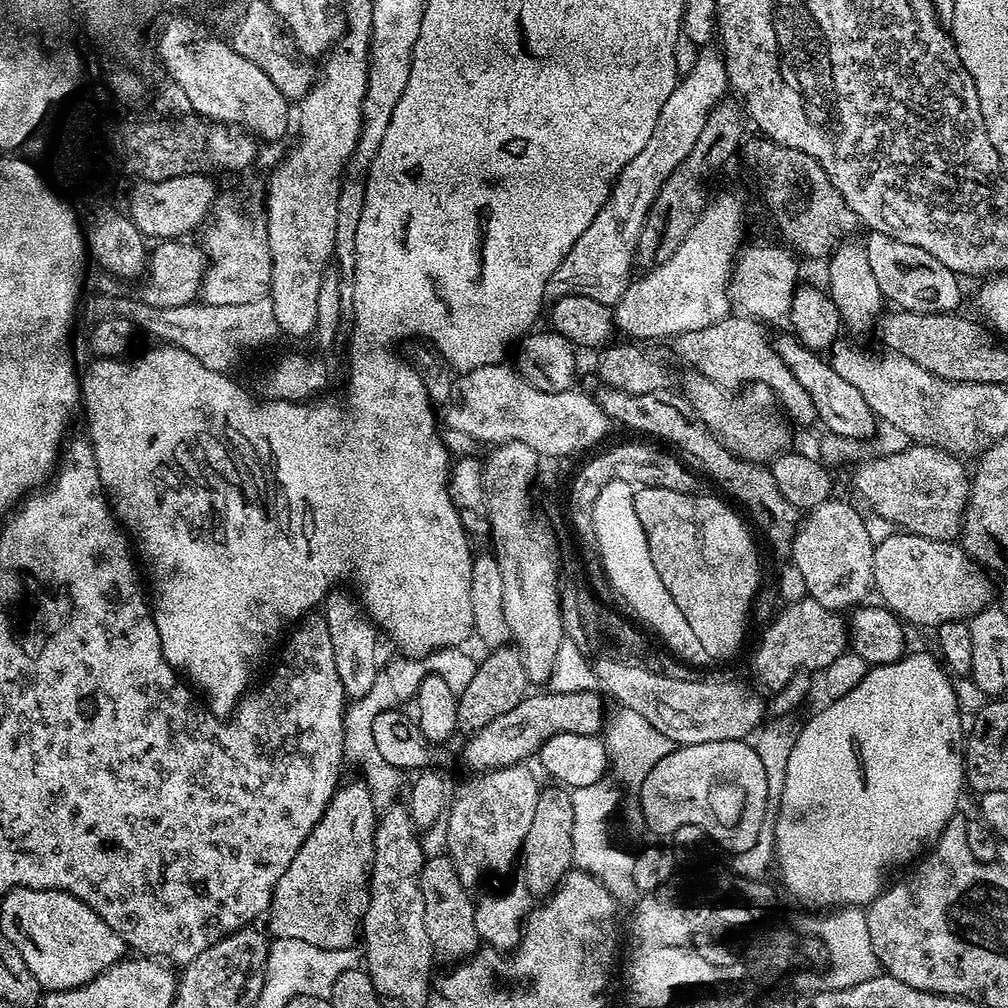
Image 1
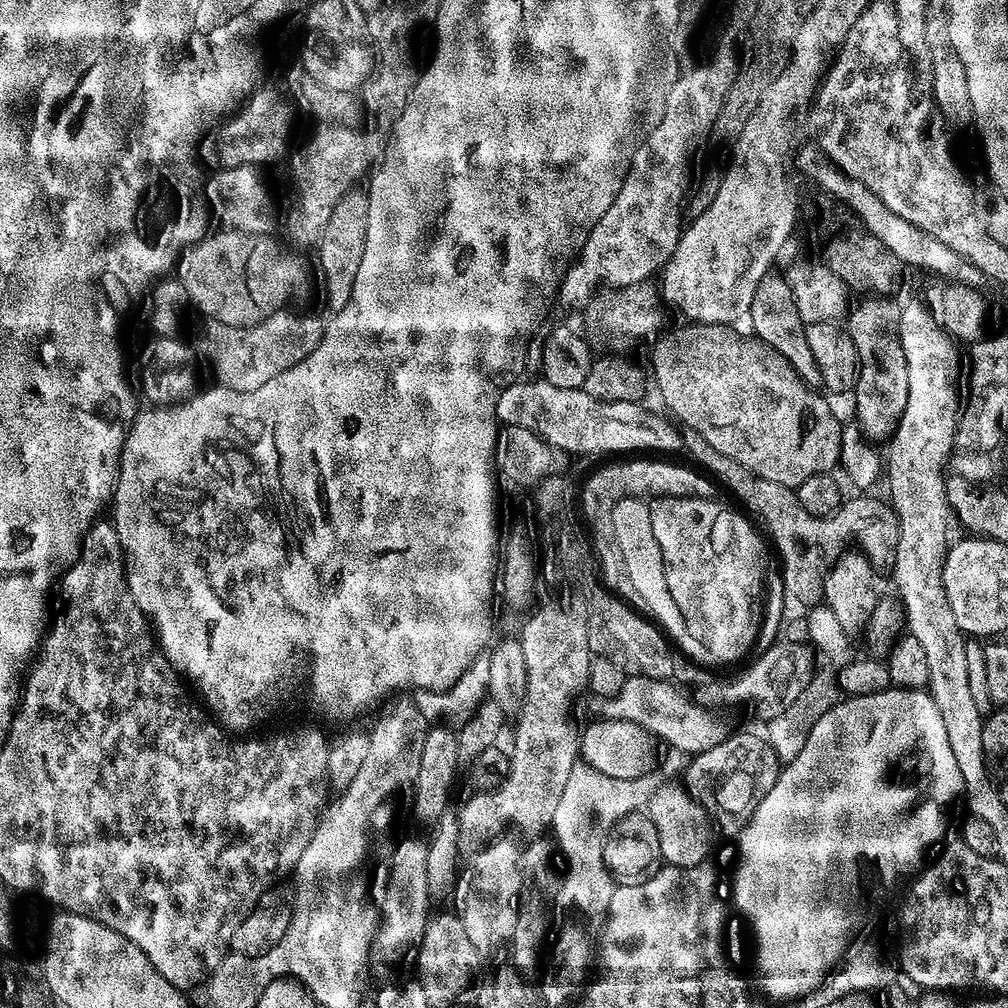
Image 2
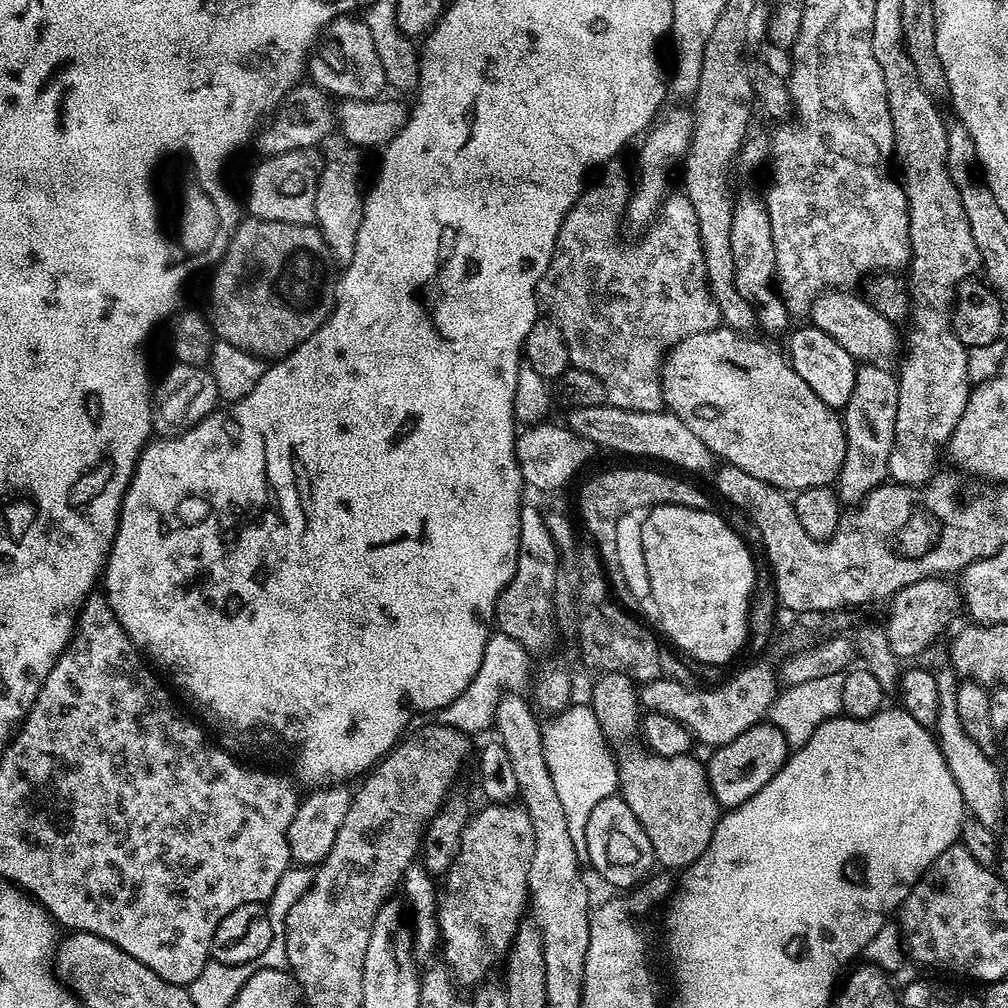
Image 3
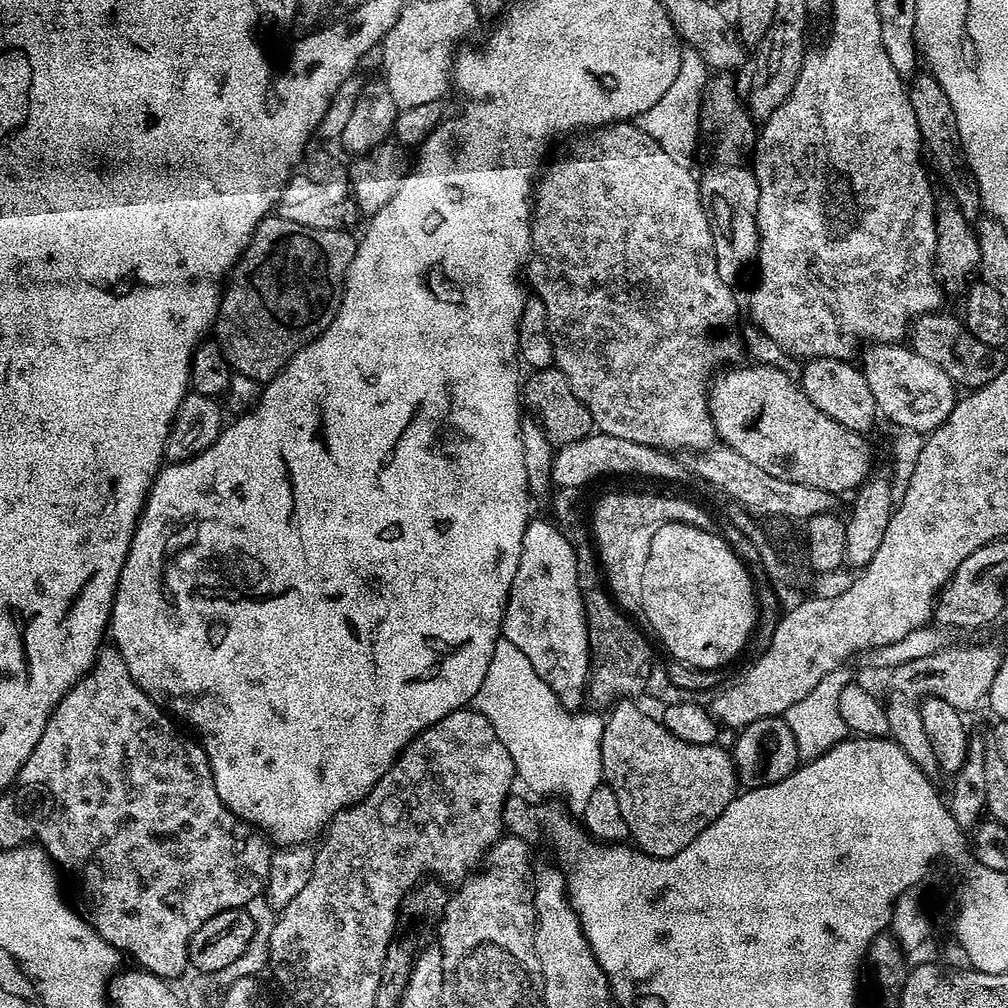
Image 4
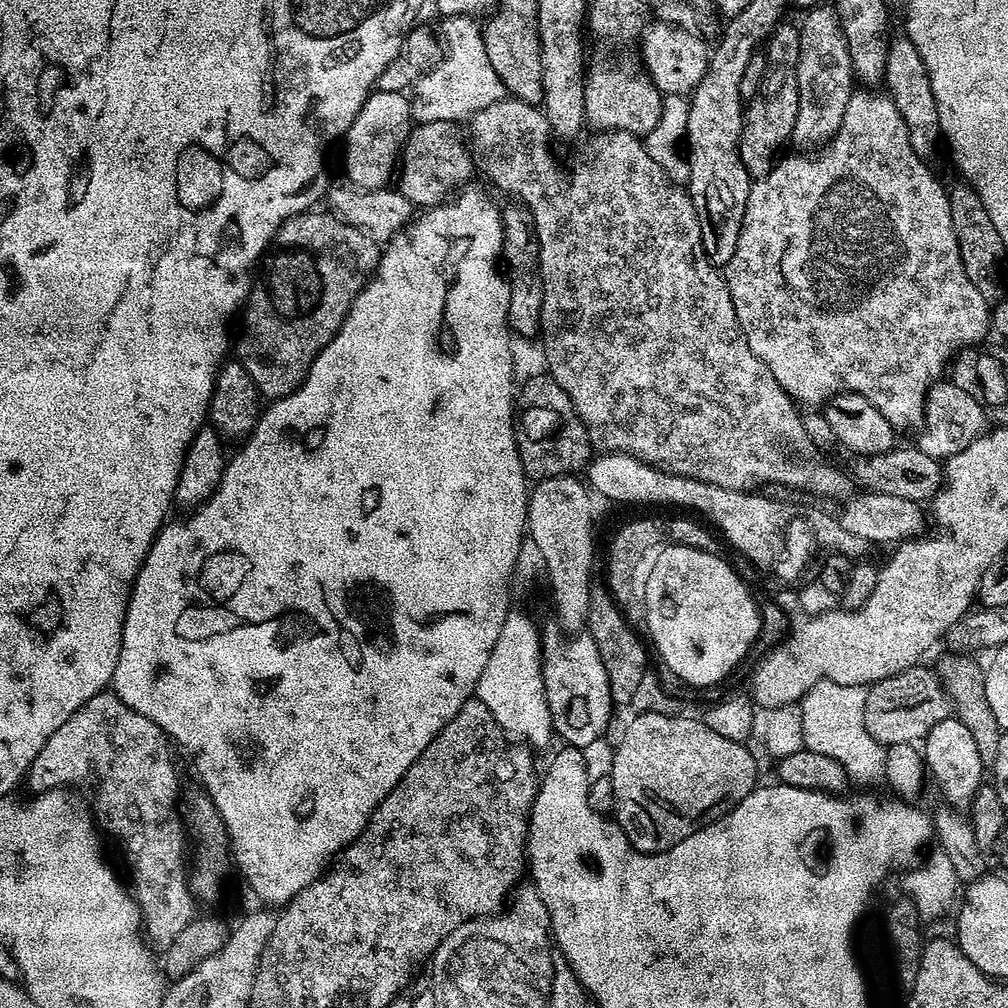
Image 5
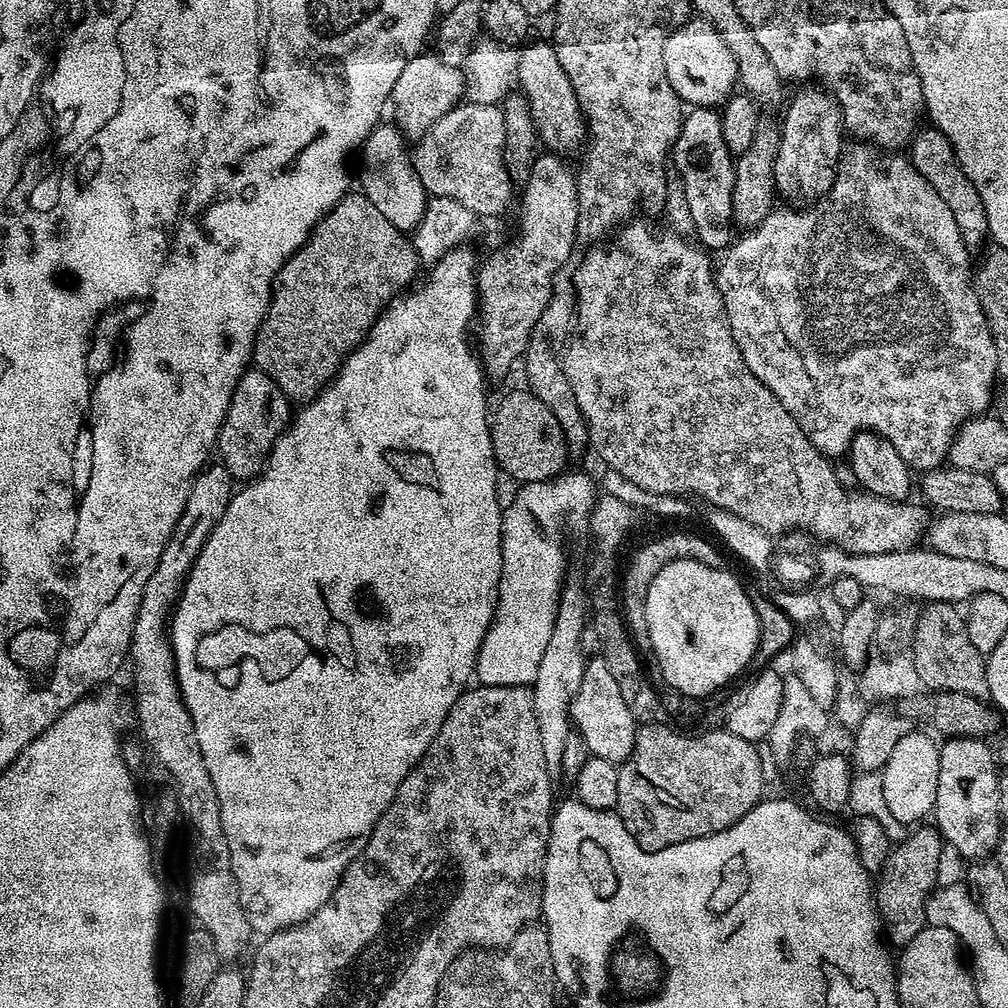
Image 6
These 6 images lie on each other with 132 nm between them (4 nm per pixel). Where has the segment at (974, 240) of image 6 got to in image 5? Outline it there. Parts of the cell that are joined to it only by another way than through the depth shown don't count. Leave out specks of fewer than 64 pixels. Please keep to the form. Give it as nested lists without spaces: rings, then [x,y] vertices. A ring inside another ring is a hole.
[[[906,34],[893,35],[889,39],[887,50],[887,64],[885,72],[887,91],[895,102],[903,121],[910,130],[911,145],[919,153],[925,153],[929,142],[940,140],[942,136],[941,119],[938,118],[937,103],[934,100],[933,87],[930,85],[929,71],[926,70],[922,56],[917,47]]]

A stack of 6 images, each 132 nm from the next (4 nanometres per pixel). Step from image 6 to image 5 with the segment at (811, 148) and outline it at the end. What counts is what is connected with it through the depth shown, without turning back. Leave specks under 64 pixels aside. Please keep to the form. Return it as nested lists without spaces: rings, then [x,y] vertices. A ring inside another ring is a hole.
[[[824,2],[817,3],[815,8],[809,8],[803,13],[804,21],[799,21],[800,29],[800,45],[798,46],[798,118],[794,122],[794,130],[792,131],[792,140],[800,144],[816,144],[815,146],[823,146],[832,139],[832,135],[838,130],[838,126],[842,126],[842,118],[846,114],[846,106],[854,91],[854,73],[852,71],[852,59],[850,58],[850,50],[846,42],[846,34],[842,30],[842,22],[840,21],[839,11],[835,7],[832,8]]]

